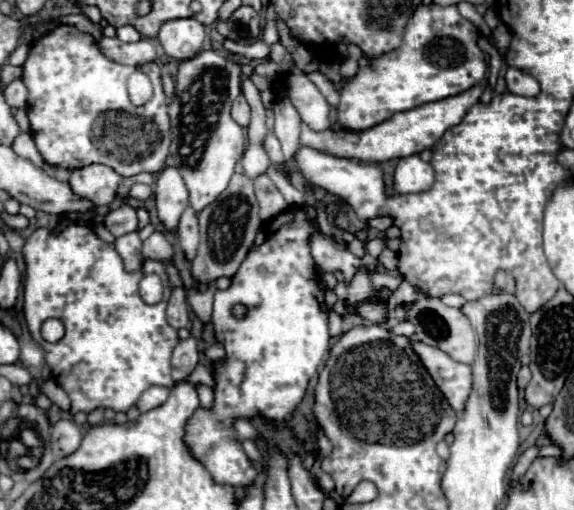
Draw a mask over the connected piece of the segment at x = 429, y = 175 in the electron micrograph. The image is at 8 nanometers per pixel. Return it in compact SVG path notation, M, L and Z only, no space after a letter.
M406 156L398 162L394 172L396 192L424 192L434 184L434 170L428 162L424 164L406 164L406 162L424 162L420 156Z

